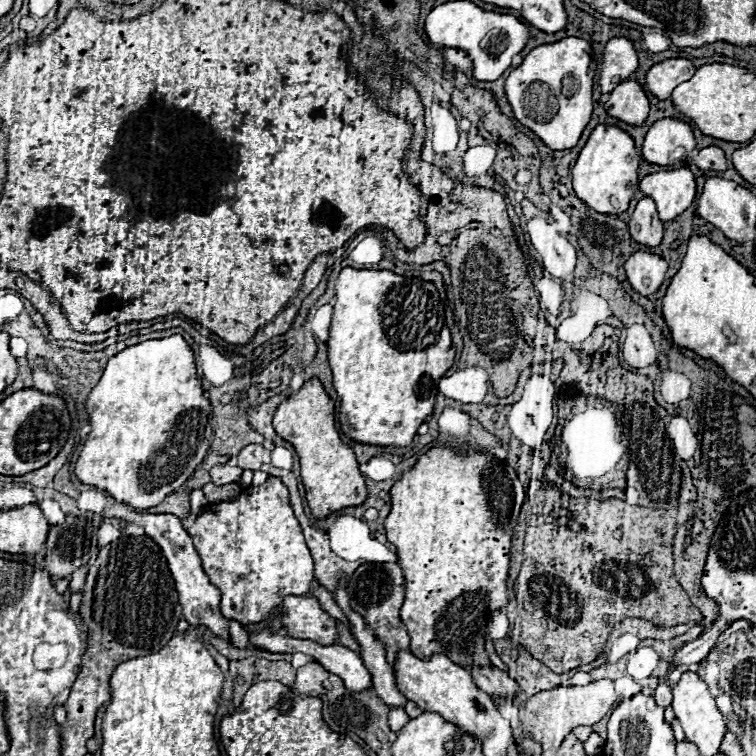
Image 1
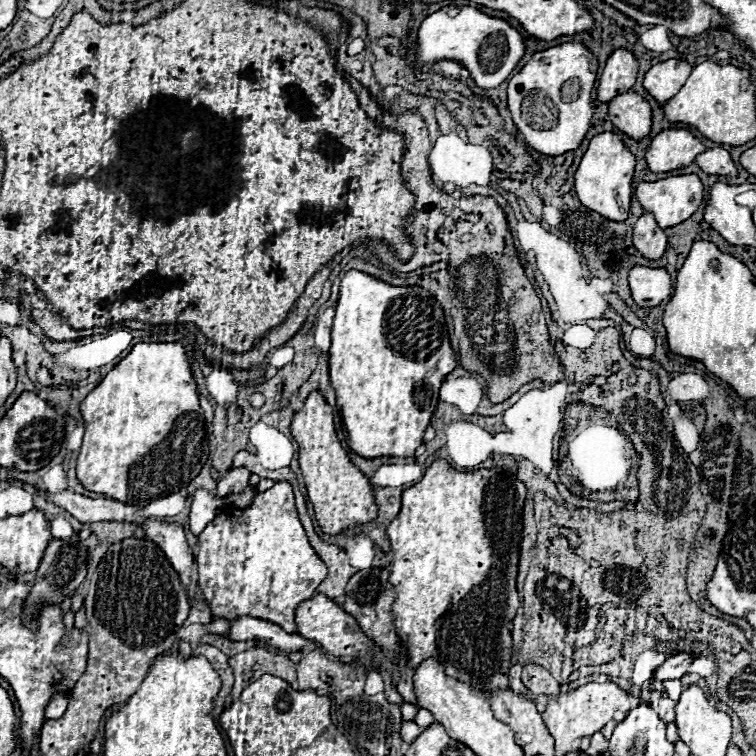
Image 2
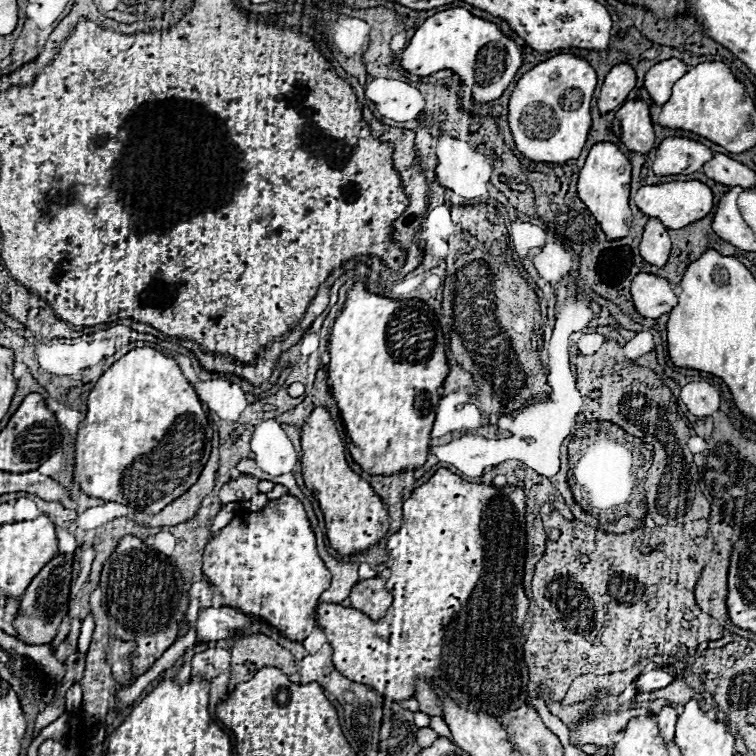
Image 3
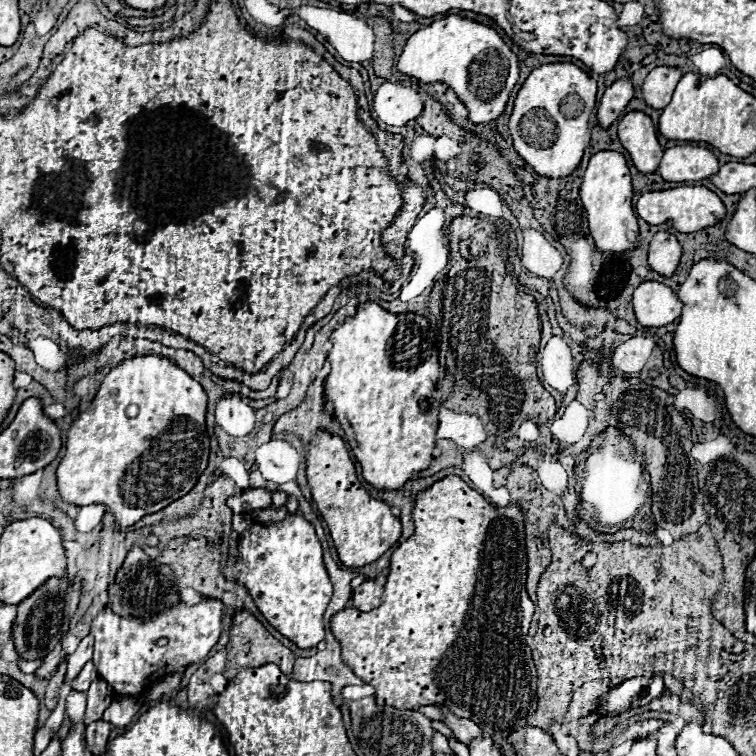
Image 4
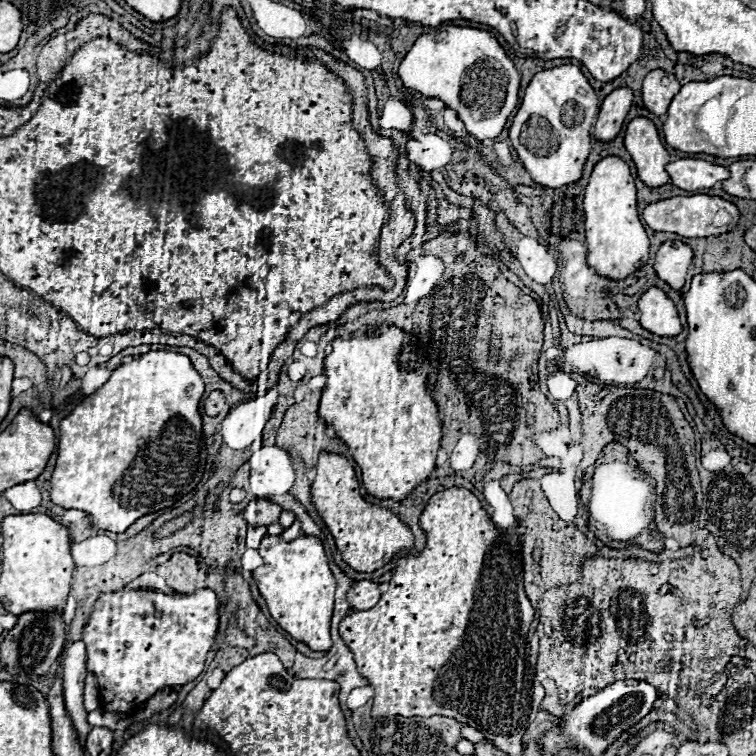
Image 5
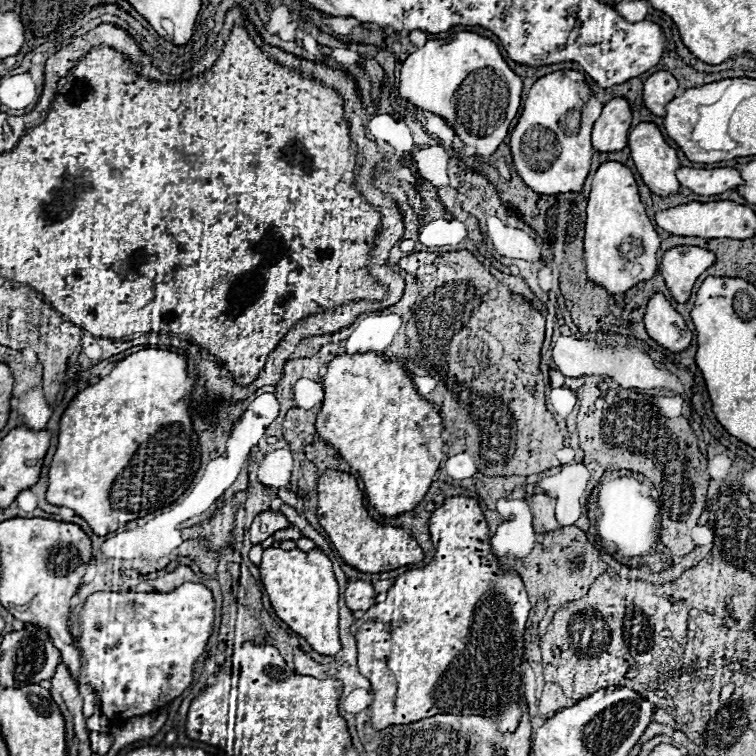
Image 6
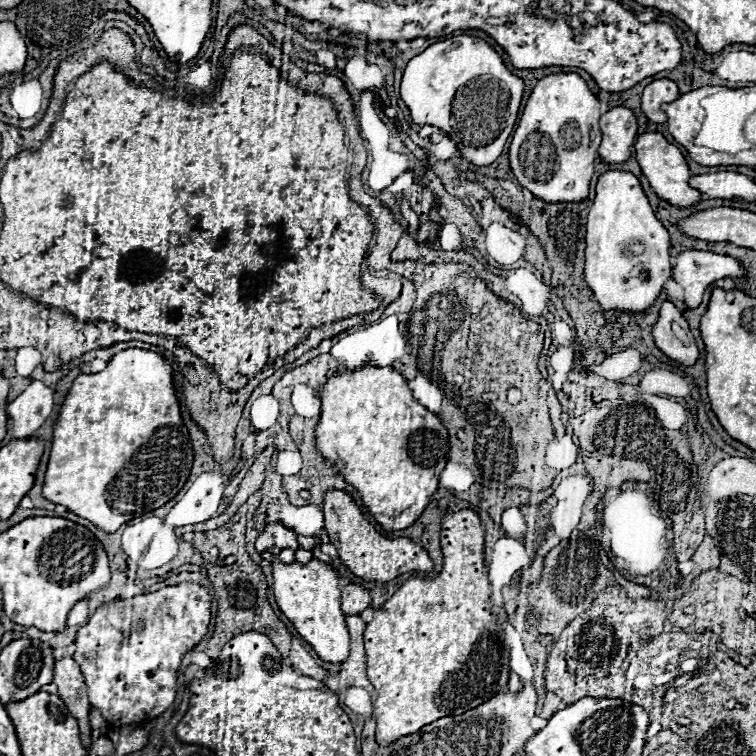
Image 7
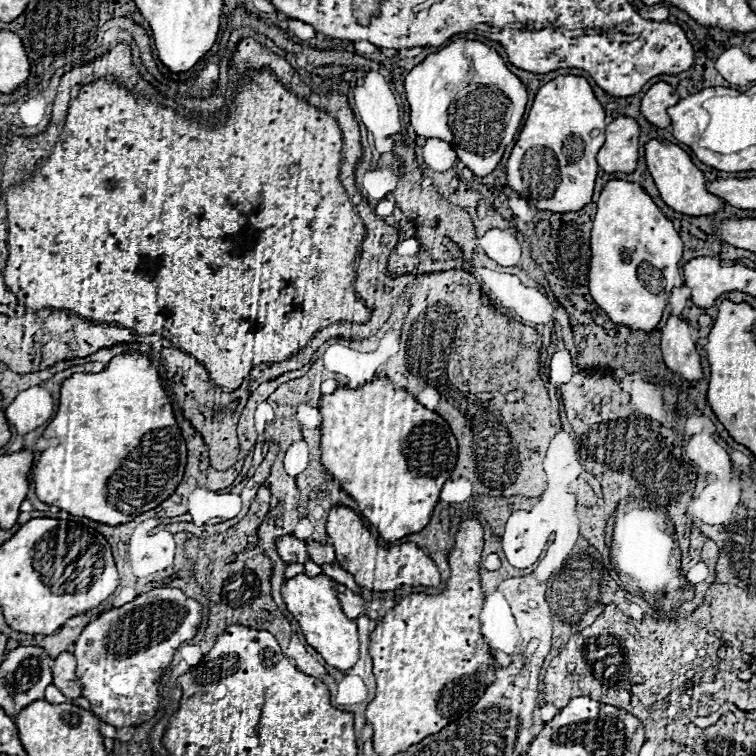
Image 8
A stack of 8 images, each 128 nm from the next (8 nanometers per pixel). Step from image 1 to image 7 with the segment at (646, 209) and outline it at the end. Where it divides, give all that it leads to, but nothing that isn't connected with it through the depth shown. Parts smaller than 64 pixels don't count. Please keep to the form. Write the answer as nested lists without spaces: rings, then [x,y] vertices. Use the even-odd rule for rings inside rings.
[[[686,250],[672,256],[672,278],[682,286],[688,308],[696,308],[706,288],[724,276],[744,276],[744,268],[730,256],[704,250]]]

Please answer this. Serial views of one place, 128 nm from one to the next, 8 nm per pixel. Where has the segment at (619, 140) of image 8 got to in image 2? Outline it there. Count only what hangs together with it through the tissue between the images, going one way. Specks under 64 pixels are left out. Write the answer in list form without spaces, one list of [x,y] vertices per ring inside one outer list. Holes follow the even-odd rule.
[[[616,48],[602,70],[600,82],[598,82],[598,100],[610,102],[616,94],[622,94],[624,90],[630,90],[636,82],[638,74],[638,60],[634,54],[626,48]]]

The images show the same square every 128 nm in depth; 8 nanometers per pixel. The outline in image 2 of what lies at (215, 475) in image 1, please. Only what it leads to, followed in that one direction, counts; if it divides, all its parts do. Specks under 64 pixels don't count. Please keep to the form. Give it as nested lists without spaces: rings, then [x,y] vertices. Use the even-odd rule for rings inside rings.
[[[232,468],[230,472],[226,472],[226,474],[218,480],[216,494],[222,498],[222,496],[226,496],[226,494],[242,492],[242,490],[248,486],[248,478],[250,478],[250,472],[248,472],[248,470],[244,470],[244,468]]]

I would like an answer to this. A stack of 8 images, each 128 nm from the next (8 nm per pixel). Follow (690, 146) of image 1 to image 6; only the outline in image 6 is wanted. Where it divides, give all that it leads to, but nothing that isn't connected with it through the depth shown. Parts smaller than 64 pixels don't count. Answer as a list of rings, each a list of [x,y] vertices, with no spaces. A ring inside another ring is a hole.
[[[678,168],[676,172],[678,182],[688,188],[694,194],[702,196],[712,196],[720,194],[724,190],[734,190],[736,186],[742,184],[740,172],[736,168]]]

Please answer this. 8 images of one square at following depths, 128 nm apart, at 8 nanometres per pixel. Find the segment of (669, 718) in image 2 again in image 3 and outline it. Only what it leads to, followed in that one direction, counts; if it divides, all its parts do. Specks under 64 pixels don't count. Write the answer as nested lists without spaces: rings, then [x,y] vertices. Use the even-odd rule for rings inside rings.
[[[666,704],[658,714],[656,714],[656,722],[660,728],[660,734],[664,736],[666,742],[670,742],[674,738],[674,726],[676,726],[676,710],[674,706]]]

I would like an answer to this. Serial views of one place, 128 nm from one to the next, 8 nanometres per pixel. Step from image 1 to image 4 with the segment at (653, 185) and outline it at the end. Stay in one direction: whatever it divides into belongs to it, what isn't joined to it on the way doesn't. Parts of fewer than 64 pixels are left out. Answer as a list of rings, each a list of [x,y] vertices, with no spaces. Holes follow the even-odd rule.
[[[680,186],[680,188],[670,188],[670,190],[644,192],[636,202],[636,212],[648,224],[658,226],[662,222],[672,222],[672,226],[678,232],[688,232],[688,230],[702,230],[704,226],[712,226],[720,222],[726,214],[726,208],[722,200],[706,186]]]

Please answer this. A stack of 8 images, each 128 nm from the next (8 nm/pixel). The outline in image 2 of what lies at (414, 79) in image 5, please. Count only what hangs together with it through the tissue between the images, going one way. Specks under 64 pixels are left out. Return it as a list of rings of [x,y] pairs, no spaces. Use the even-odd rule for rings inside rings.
[[[444,6],[430,14],[418,28],[418,64],[434,64],[440,60],[456,60],[470,70],[472,80],[480,88],[500,86],[524,56],[522,34],[500,18],[482,14],[472,6]]]

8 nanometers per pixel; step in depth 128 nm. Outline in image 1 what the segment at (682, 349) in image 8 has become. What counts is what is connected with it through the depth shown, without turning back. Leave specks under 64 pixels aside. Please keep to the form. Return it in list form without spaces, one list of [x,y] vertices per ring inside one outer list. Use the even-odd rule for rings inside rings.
[[[634,252],[626,260],[624,270],[632,288],[642,296],[650,296],[660,288],[668,270],[668,262],[650,252]]]

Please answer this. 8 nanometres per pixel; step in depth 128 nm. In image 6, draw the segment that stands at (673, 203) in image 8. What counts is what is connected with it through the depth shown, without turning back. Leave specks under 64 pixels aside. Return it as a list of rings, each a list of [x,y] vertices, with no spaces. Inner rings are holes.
[[[652,122],[634,126],[628,134],[628,148],[644,184],[658,196],[680,192],[676,170],[680,168],[676,150],[666,144],[662,132]]]

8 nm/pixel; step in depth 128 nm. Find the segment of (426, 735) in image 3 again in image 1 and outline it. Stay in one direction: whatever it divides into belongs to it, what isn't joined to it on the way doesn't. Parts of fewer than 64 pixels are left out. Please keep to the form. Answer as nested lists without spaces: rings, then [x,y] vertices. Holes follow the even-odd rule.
[[[390,706],[388,710],[388,724],[392,732],[398,732],[400,726],[404,726],[404,722],[408,722],[408,714],[400,708],[400,706]]]

